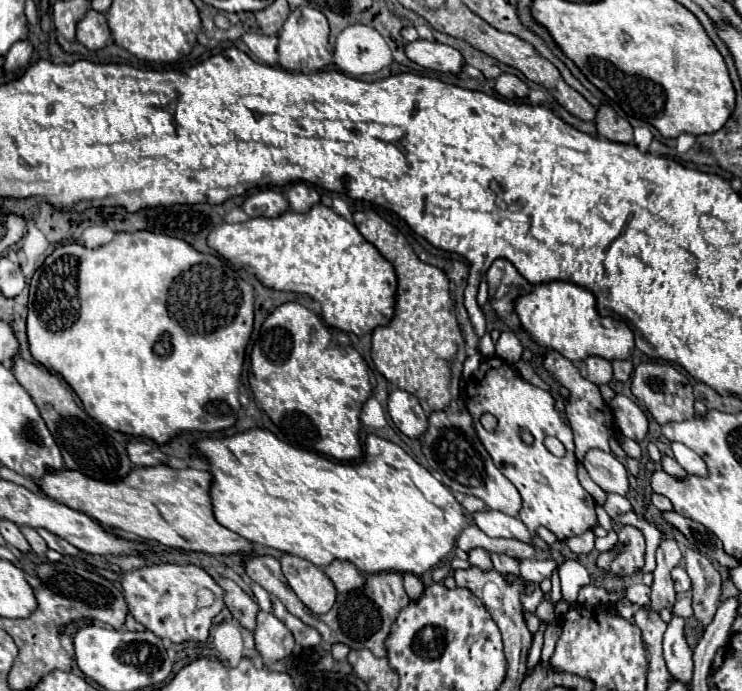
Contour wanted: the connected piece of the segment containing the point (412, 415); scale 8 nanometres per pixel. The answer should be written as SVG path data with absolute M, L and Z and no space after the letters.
M394 390L388 398L388 414L398 426L402 434L408 438L418 438L426 426L426 414L418 402L418 398L406 390Z

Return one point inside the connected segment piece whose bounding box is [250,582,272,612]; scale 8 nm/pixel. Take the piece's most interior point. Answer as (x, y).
(262, 597)

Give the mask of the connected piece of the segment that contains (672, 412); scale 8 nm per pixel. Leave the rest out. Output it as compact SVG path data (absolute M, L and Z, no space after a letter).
M642 362L634 370L632 394L644 402L646 410L652 414L652 418L658 424L666 422L684 422L694 416L694 396L692 396L692 384L688 382L686 374L682 374L676 366L666 362Z

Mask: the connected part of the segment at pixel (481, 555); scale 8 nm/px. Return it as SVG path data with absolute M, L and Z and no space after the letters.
M476 548L476 550L470 550L468 552L470 556L470 562L482 570L490 570L492 568L492 562L490 562L490 552L482 550L482 548Z

